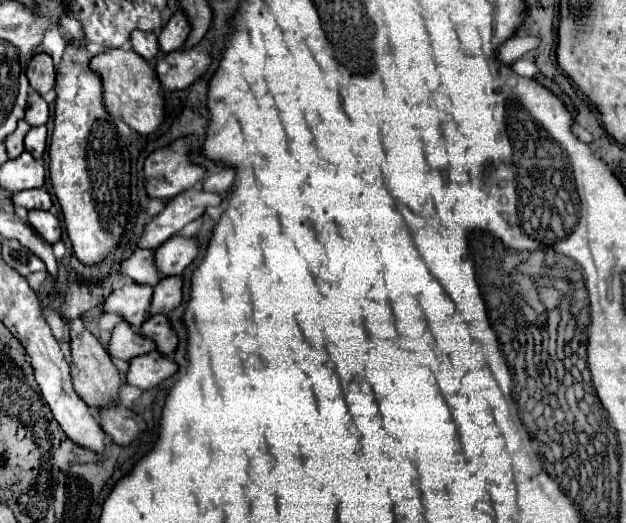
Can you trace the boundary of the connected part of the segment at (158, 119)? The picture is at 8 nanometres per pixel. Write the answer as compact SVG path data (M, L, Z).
M108 50L102 54L96 54L90 60L90 68L100 74L102 86L104 86L104 106L106 110L126 122L132 130L136 130L142 136L150 136L160 128L164 122L164 96L160 80L154 72L154 68L136 52L132 50Z

